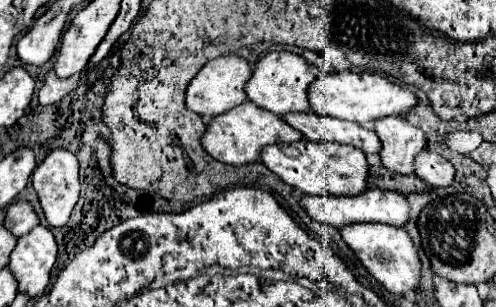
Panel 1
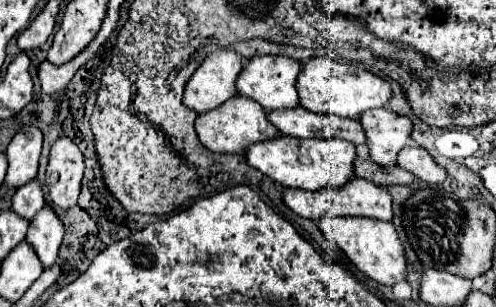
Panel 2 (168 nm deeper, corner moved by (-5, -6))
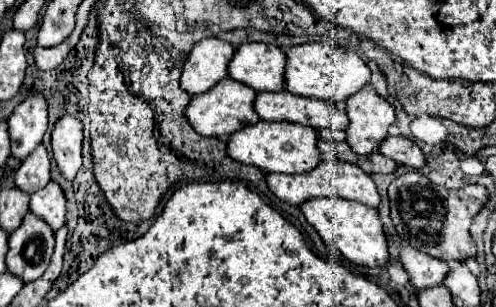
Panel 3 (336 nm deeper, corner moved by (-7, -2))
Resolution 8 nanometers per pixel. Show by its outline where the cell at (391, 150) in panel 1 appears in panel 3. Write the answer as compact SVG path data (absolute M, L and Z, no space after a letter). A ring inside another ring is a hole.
M371 84L353 94L345 102L349 126L345 128L347 144L355 154L369 156L377 152L381 138L387 136L389 126L395 122L393 106L381 98Z

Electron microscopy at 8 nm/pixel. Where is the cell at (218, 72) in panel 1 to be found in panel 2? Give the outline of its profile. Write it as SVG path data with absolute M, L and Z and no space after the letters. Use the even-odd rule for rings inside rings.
M223 48L209 58L195 70L191 80L185 86L183 104L197 114L205 114L215 110L229 98L237 96L237 76L243 70L243 58L235 50Z

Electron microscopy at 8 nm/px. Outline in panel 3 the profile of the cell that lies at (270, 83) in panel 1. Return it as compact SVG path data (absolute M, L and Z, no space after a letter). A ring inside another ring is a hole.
M245 42L235 48L227 72L233 80L253 88L255 92L283 90L285 60L281 48L273 44Z

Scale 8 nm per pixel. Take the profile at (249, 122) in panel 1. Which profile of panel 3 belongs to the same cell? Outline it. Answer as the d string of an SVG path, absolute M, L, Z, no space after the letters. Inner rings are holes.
M227 76L221 82L217 82L211 90L191 96L191 100L185 108L185 118L189 120L189 124L193 126L193 130L197 134L229 140L231 132L243 128L245 124L255 124L259 120L259 116L253 110L253 98L255 98L255 92L249 86L239 84L237 80Z

